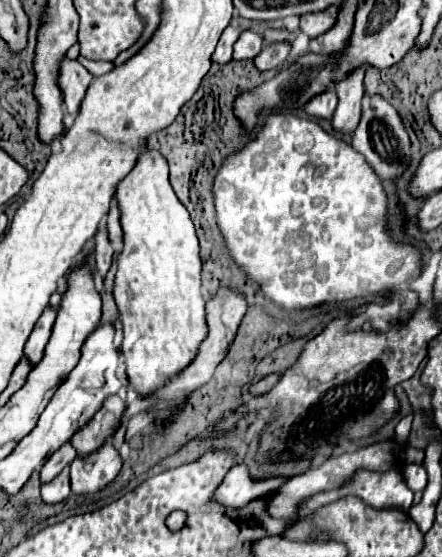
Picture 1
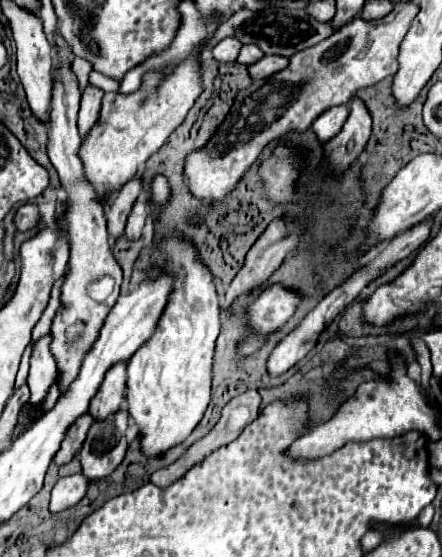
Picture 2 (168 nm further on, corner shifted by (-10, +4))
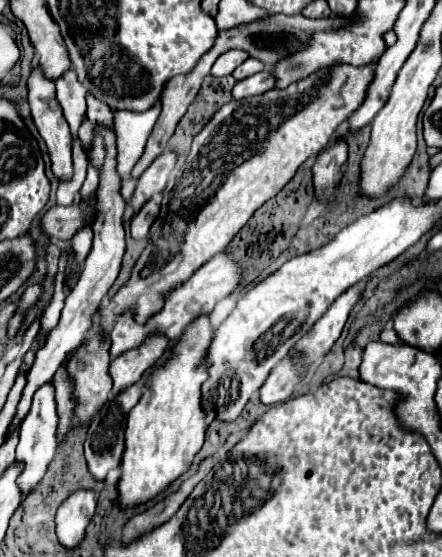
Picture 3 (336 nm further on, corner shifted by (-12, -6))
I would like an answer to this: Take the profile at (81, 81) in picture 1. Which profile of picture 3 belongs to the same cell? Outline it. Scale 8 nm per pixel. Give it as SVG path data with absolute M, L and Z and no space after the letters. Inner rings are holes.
M98 130L96 134L96 142L92 146L90 152L90 162L100 170L100 184L98 184L98 196L100 196L100 214L96 218L96 224L92 224L92 232L94 232L94 244L90 254L84 260L82 272L78 276L76 286L70 290L70 294L66 296L66 304L62 308L62 316L58 326L48 334L48 340L44 344L44 348L38 350L36 354L36 362L30 368L30 372L26 374L26 386L22 390L18 408L16 408L16 416L12 420L12 424L8 426L8 432L14 432L16 426L24 420L24 416L30 410L32 404L32 396L34 392L46 384L48 380L52 380L54 372L58 370L58 366L62 364L62 360L66 358L68 352L72 352L74 348L78 348L82 344L82 340L88 336L92 324L94 324L94 316L102 304L102 298L108 294L110 286L114 284L118 272L120 272L120 262L122 256L126 252L126 244L124 244L124 226L122 226L122 214L126 208L126 202L120 194L120 176L116 172L116 134L112 130Z

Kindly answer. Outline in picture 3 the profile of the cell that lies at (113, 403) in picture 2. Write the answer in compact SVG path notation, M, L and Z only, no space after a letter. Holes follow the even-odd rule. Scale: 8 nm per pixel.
M152 334L144 340L140 348L132 348L130 352L122 352L118 358L110 362L110 376L114 380L114 392L120 392L134 382L140 380L144 370L152 366L160 354L164 354L170 340L164 334Z

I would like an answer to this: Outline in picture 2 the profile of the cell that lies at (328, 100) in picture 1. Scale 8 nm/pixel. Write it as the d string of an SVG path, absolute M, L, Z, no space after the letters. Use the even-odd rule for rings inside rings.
M340 104L340 106L332 106L330 110L326 110L322 116L318 116L312 124L316 136L320 138L320 142L328 142L332 136L336 136L342 128L342 124L348 118L348 106Z

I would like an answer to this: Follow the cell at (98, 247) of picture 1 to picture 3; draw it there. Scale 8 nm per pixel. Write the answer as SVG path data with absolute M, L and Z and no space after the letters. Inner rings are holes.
M172 150L162 152L148 166L148 170L138 178L138 184L136 184L136 190L134 190L134 196L132 196L134 212L140 208L140 204L148 202L156 192L164 190L164 186L168 182L168 176L172 174L172 170L176 166L176 158L178 158L178 154L172 152Z

